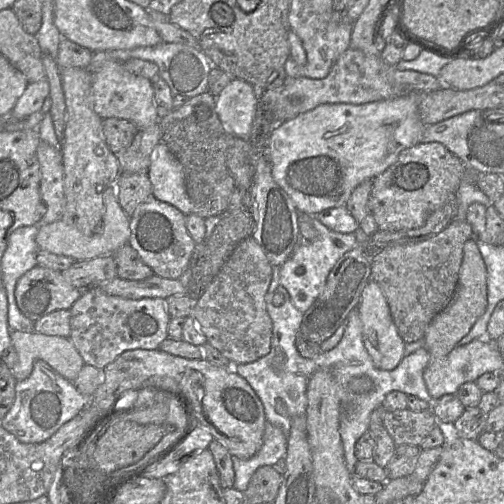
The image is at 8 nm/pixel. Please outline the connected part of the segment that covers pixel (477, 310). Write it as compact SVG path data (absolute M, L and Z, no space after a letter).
M468 239L464 244L458 283L453 298L448 306L431 321L424 335L431 359L443 358L457 347L484 314L487 305L486 265L475 240Z

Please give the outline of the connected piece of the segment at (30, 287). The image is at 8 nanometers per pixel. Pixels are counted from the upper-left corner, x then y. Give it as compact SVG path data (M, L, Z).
M36 266L17 282L15 299L21 313L35 322L56 311L70 310L82 290L70 285L59 271Z

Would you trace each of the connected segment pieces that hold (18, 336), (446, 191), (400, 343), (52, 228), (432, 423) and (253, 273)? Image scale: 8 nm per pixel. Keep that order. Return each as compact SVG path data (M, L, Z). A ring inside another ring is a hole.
M34 330L28 333L14 331L13 337L18 360L11 371L17 380L28 378L34 362L42 360L73 383L85 364L69 338L40 334Z
M421 142L403 150L390 167L372 181L369 199L370 215L378 230L401 231L423 226L432 213L453 197L468 174L466 165L445 146L437 142Z
M371 279L364 288L356 310L362 323L364 346L375 366L381 370L394 370L404 357L406 343L399 334L382 289L375 280Z
M109 186L103 193L104 215L99 230L93 235L83 234L76 226L67 221L56 221L49 224L39 224L36 243L40 252L48 252L76 261L84 261L99 257L112 256L119 248L129 243L130 217L126 215L119 204L117 191L114 186Z
M407 408L399 411L384 411L384 427L396 446L413 445L419 447L439 423L431 410L412 411Z
M251 236L232 252L205 293L193 303L192 316L208 342L231 363L247 364L266 356L271 350L272 320L266 309L265 295L272 282L273 269L260 245Z

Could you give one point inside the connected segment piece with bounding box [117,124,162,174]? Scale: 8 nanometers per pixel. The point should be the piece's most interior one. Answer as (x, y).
(136, 158)

